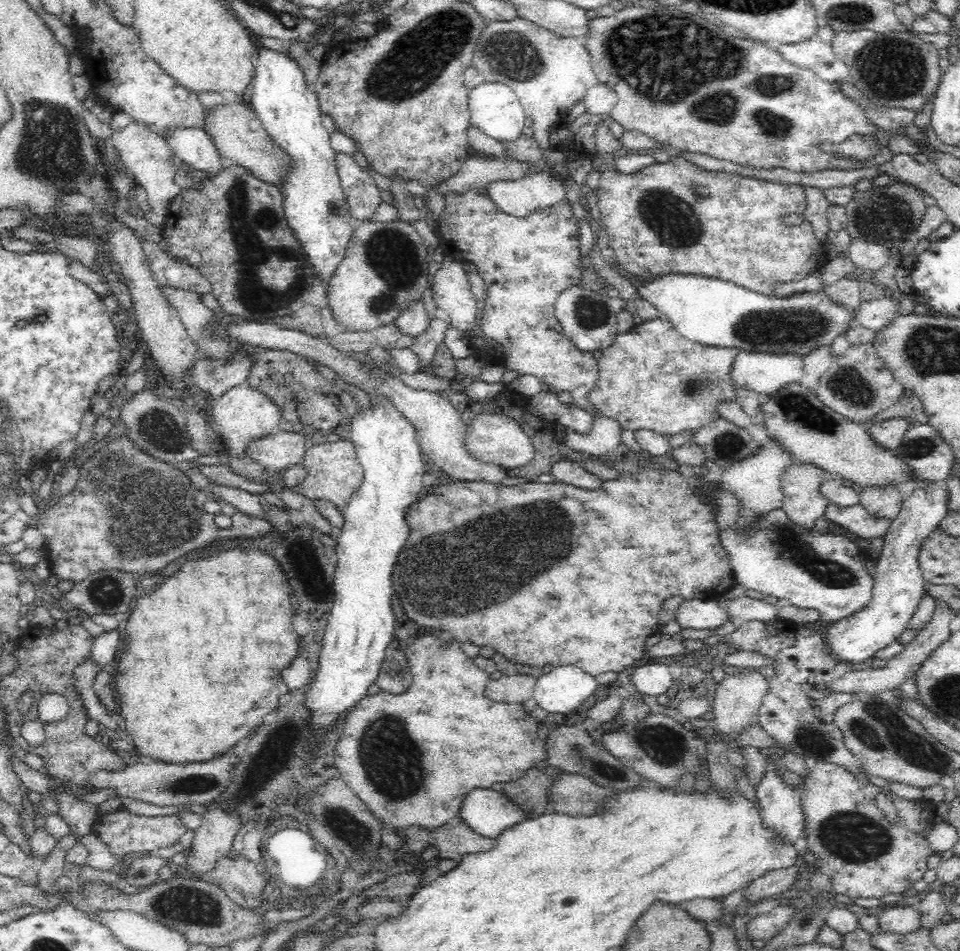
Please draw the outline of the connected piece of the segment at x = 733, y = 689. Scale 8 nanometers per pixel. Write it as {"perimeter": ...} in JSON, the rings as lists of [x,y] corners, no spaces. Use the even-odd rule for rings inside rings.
{"perimeter":[[[740,667],[736,670],[736,674],[725,674],[715,691],[716,698],[714,698],[713,705],[714,719],[711,728],[732,735],[735,740],[739,738],[740,732],[746,730],[748,726],[758,724],[758,710],[761,707],[761,701],[769,692],[769,680],[752,667]]]}

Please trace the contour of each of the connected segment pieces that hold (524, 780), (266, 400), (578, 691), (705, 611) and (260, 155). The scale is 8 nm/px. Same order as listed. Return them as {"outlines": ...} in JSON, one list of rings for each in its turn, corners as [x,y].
{"outlines":[[[[534,767],[518,778],[506,781],[501,793],[523,812],[523,818],[536,818],[546,810],[547,788],[551,778],[544,769]]],[[[243,382],[230,387],[224,391],[222,396],[213,400],[212,408],[209,409],[207,416],[214,432],[220,437],[222,443],[230,447],[230,453],[243,457],[245,446],[250,439],[276,432],[281,414],[272,397],[262,393],[262,390],[258,387]]],[[[578,665],[552,667],[536,679],[532,705],[545,712],[570,712],[597,688],[596,677]]],[[[684,600],[677,608],[675,622],[682,628],[696,632],[716,629],[729,621],[723,604],[714,601]]],[[[244,101],[239,104],[220,104],[216,108],[205,108],[202,128],[210,137],[220,158],[232,164],[245,166],[250,173],[262,181],[278,186],[279,178],[285,173],[283,168],[290,161],[270,141],[270,137],[262,128],[262,123],[259,122],[253,110],[244,104]]]]}

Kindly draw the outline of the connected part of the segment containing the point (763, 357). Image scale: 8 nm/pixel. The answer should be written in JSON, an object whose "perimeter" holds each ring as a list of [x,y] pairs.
{"perimeter":[[[739,351],[730,367],[729,379],[736,387],[770,395],[783,384],[799,381],[804,358],[793,354]]]}

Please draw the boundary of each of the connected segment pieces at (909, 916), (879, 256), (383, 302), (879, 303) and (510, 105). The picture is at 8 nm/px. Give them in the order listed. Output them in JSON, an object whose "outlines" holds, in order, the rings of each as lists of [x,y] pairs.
{"outlines":[[[[914,906],[887,907],[878,914],[880,930],[911,933],[922,928],[922,909]]],[[[851,238],[848,255],[854,261],[855,268],[880,270],[889,261],[891,252],[884,243],[868,242],[864,239]]],[[[361,222],[354,227],[352,238],[328,288],[328,305],[334,319],[344,330],[372,331],[394,323],[398,315],[428,288],[431,248],[407,222]]],[[[882,295],[869,301],[861,301],[856,310],[858,311],[856,322],[870,330],[882,330],[892,320],[896,320],[896,316],[899,316],[898,310],[900,310],[898,297],[888,298],[888,296]]],[[[484,82],[469,91],[469,108],[471,126],[481,130],[490,138],[510,144],[523,136],[522,130],[526,126],[527,117],[519,99],[514,92],[505,85]]]]}

